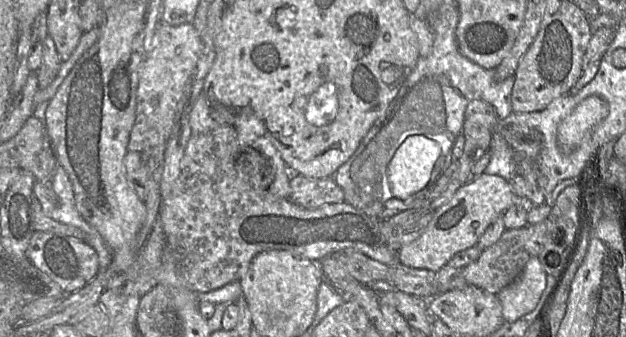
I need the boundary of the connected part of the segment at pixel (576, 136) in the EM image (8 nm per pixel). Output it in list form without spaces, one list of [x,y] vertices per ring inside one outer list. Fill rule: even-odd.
[[[600,96],[583,99],[557,127],[557,145],[563,153],[570,153],[587,133],[608,115],[608,103]]]

